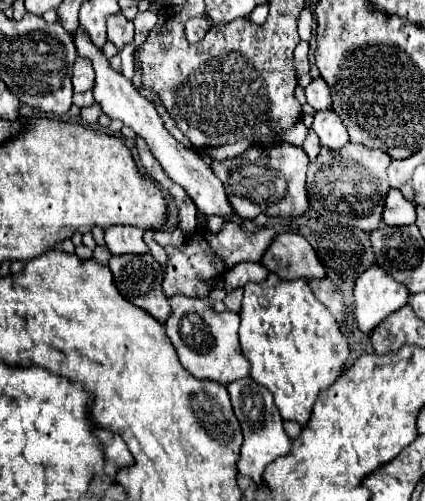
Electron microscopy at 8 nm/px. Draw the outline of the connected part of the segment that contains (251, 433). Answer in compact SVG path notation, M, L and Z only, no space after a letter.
M251 378L247 380L235 380L227 384L235 416L243 428L243 446L241 446L241 458L237 462L237 470L243 476L249 476L255 484L263 482L263 470L267 464L271 464L275 458L287 456L291 452L291 440L283 430L283 418L279 416L279 410L275 408L275 402L271 398L271 392L263 386L257 386Z

